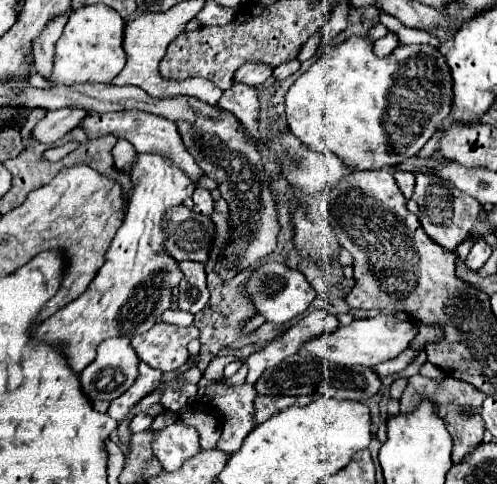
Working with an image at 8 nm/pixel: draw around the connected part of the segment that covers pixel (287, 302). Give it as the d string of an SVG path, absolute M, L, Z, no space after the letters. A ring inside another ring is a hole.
M263 264L255 272L251 272L247 280L247 294L253 298L255 308L269 320L277 324L285 324L297 316L301 316L315 298L315 290L305 280L305 276L297 270L289 270L283 264Z

